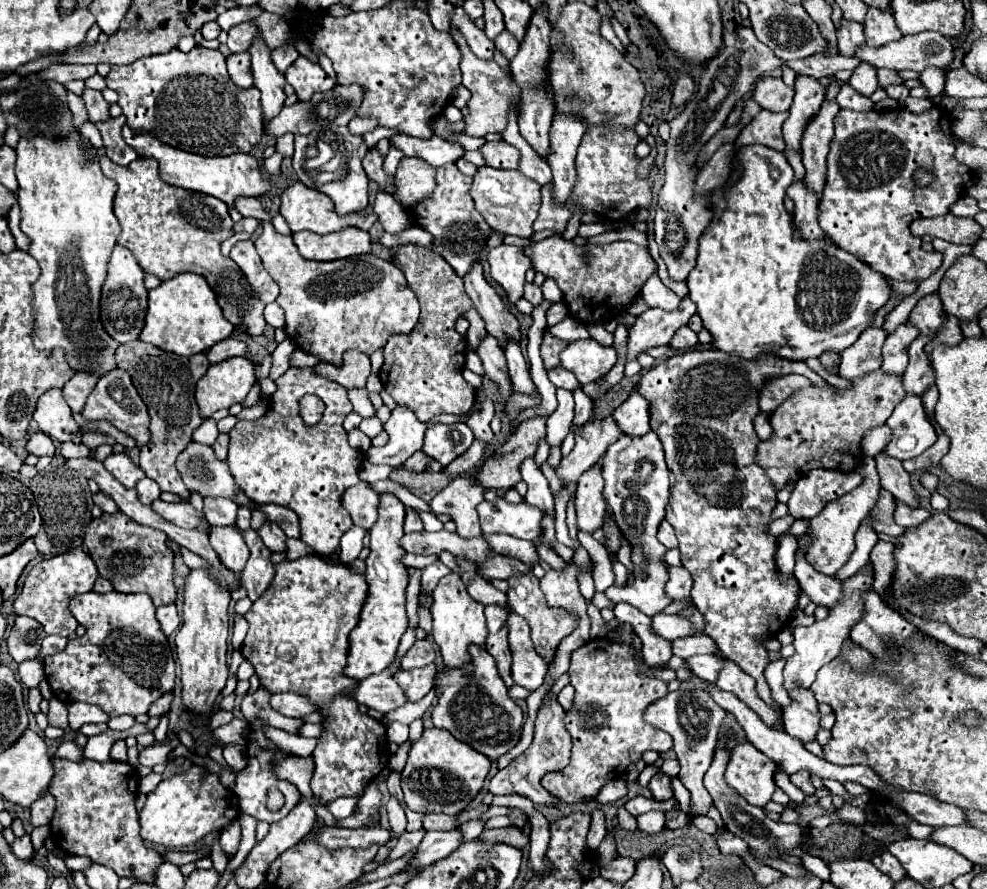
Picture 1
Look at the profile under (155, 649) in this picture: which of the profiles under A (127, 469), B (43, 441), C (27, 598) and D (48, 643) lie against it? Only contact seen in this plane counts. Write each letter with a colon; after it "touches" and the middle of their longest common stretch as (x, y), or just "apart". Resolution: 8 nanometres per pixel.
A: apart
B: apart
C: touches (69, 605)
D: touches (56, 652)

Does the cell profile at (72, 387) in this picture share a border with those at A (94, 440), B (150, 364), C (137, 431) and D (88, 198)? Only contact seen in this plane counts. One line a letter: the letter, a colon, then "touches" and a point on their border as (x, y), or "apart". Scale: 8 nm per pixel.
A: apart
B: apart
C: touches (90, 393)
D: touches (88, 372)

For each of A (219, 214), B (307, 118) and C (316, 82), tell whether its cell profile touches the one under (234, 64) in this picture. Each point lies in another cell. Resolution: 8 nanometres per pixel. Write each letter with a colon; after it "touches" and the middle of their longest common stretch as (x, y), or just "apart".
A: apart
B: apart
C: apart

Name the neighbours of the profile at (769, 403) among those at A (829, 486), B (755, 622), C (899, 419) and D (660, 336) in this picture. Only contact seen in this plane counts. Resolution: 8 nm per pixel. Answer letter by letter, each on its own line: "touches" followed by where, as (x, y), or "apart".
A: apart
B: touches (776, 377)
C: apart
D: apart

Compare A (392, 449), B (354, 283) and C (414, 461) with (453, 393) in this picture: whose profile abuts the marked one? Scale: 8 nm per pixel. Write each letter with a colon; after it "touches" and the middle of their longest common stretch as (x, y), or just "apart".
A: touches (411, 410)
B: touches (415, 297)
C: apart

